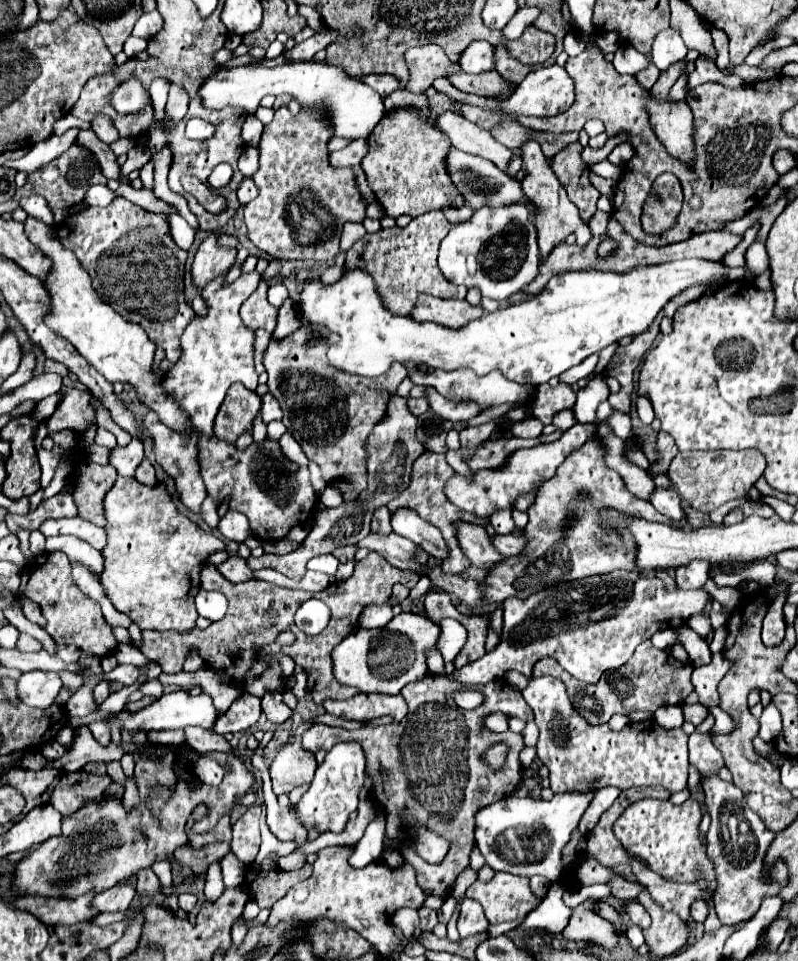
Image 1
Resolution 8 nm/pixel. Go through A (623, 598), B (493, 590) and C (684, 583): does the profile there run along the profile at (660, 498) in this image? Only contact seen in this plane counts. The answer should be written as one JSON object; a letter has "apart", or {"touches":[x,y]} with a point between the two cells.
{"A":"apart","B":{"touches":[663,515]},"C":"apart"}

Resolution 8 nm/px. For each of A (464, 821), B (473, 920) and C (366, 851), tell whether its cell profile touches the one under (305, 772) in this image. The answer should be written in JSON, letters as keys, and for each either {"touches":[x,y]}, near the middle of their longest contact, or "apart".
{"A":{"touches":[307,749]},"B":"apart","C":"apart"}

